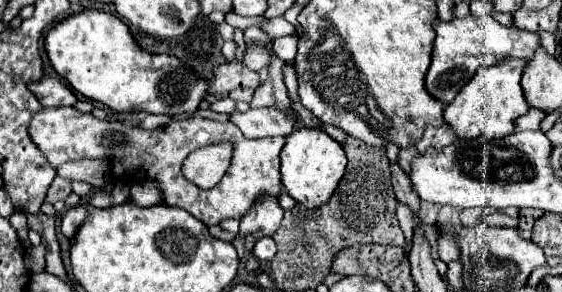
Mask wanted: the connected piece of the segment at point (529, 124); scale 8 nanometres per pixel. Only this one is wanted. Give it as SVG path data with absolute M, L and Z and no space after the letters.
M529 109L525 115L521 115L521 117L517 117L513 121L515 123L515 131L525 131L525 129L533 129L535 131L535 129L539 129L543 117L545 117L545 113L537 111L537 109Z

